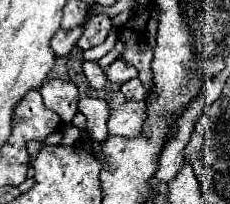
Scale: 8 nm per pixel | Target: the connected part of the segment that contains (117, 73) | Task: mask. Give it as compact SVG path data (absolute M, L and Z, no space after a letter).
M118 58L118 60L114 60L114 62L104 70L104 74L106 74L106 78L108 78L110 82L114 82L114 84L124 84L124 82L136 78L136 68L130 66L126 60Z

